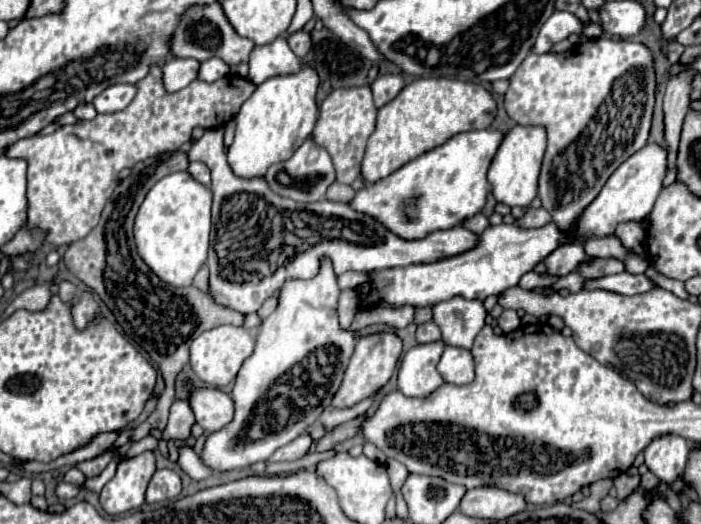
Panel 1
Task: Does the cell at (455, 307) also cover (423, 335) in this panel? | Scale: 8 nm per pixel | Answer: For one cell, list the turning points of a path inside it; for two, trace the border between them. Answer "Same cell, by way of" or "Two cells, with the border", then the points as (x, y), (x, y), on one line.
Two cells, with the border (432, 321), (434, 321), (438, 325), (438, 328), (440, 328), (441, 341)

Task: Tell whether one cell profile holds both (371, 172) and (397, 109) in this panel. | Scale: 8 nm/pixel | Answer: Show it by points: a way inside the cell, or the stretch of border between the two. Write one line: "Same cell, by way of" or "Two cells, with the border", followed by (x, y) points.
Same cell, by way of (372, 139)

